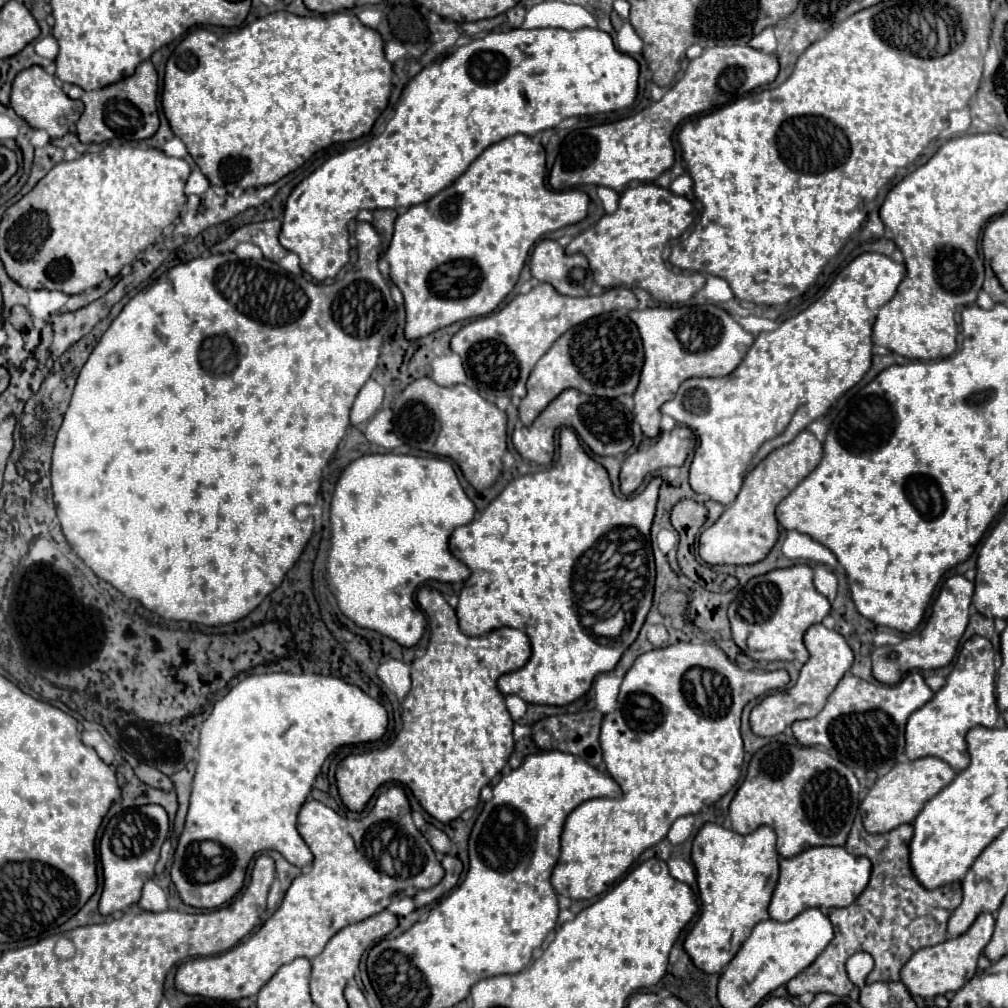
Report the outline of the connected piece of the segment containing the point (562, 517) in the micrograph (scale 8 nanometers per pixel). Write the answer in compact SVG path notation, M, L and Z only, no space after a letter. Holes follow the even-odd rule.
M562 428L560 460L550 470L514 478L486 506L478 520L458 526L452 532L450 552L470 570L456 606L462 632L478 636L510 626L526 632L532 644L532 664L524 664L520 670L508 672L498 680L502 694L516 694L530 704L564 706L584 696L598 674L614 670L624 650L636 640L652 606L656 572L648 534L656 512L660 484L660 478L652 478L652 482L630 500L614 496L608 472L584 452L572 428ZM600 580L608 580L604 586L606 592L626 592L626 622L616 636L612 632L606 634L604 622L596 616L596 610L584 606L584 594L588 592L586 586Z

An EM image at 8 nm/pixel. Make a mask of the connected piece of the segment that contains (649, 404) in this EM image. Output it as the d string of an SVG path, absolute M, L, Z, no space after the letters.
M714 304L630 310L628 316L634 320L644 344L644 368L634 392L634 416L648 438L660 434L660 406L674 398L684 380L694 376L728 376L754 342L750 332Z

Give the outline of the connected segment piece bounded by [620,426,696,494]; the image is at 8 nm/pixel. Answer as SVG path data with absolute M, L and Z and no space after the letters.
M676 426L670 432L662 432L652 445L649 445L649 440L643 440L636 452L630 454L622 464L620 492L632 494L642 484L644 476L654 470L682 466L694 444L694 432L686 426Z

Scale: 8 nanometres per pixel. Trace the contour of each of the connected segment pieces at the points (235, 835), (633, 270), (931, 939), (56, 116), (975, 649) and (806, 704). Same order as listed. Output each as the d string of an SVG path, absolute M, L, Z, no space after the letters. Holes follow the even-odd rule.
M254 674L238 682L222 700L214 702L210 716L200 728L190 806L170 870L182 902L194 908L218 908L230 902L240 892L244 870L256 852L276 850L298 868L310 864L314 856L310 856L310 848L306 848L306 842L298 836L296 816L310 794L324 760L340 746L382 738L386 726L388 714L380 702L364 694L358 686L322 674ZM202 840L220 844L220 858L206 860L198 848L198 842Z
M638 184L620 196L618 210L598 220L594 230L578 234L566 248L568 254L582 252L594 274L594 282L602 288L638 286L650 292L658 302L682 304L692 298L706 282L704 274L674 272L664 266L664 246L670 238L680 236L694 222L694 208L684 196L672 196L656 184Z
M855 817L844 848L852 856L866 856L872 862L870 882L848 908L830 908L828 918L834 926L832 948L828 944L808 968L788 982L788 992L792 996L802 996L804 992L830 992L858 1000L858 986L854 986L846 974L846 960L854 952L868 952L874 958L874 970L868 974L866 984L890 982L900 980L900 968L916 950L946 940L946 922L962 902L962 886L956 882L936 890L926 890L914 878L908 860L912 834L914 828L910 824L898 826L886 834L868 834L862 826L862 817Z
M30 66L16 76L10 96L10 106L16 110L16 114L22 116L32 128L46 130L52 140L62 138L84 112L84 104L80 100L70 100L54 80L56 78L42 66Z
M972 636L964 642L954 670L946 678L946 684L940 692L934 694L934 698L918 708L906 724L906 756L910 760L924 758L924 756L936 756L944 762L948 762L956 771L962 771L970 763L968 748L966 748L966 732L974 726L986 726L994 728L998 720L998 708L996 708L996 694L994 694L994 678L996 678L996 666L994 666L994 648L988 638L984 636Z
M814 624L814 626L810 626L806 630L804 646L810 652L810 658L800 670L798 684L794 688L790 688L790 690L766 696L750 712L750 726L752 726L754 734L758 734L758 736L776 736L776 734L784 732L786 726L790 726L796 720L814 718L824 708L828 696L832 694L832 690L840 682L840 678L846 674L846 670L854 662L854 654L850 650L848 642L844 640L844 636L840 636L836 630L828 630L822 624Z

